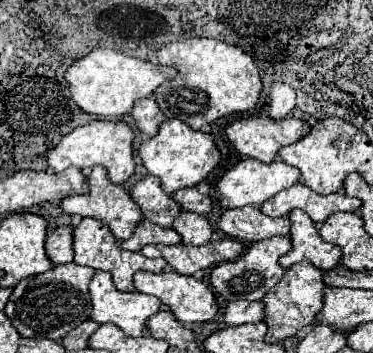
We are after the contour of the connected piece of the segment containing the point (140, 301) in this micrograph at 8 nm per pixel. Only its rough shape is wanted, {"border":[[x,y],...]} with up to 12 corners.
{"border":[[108,272],[88,284],[98,324],[114,324],[126,336],[146,336],[144,322],[160,300],[120,292]]}

